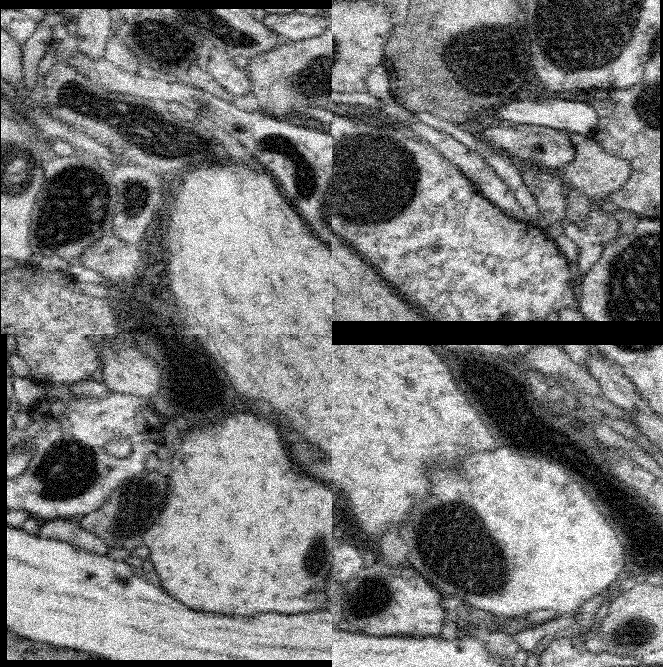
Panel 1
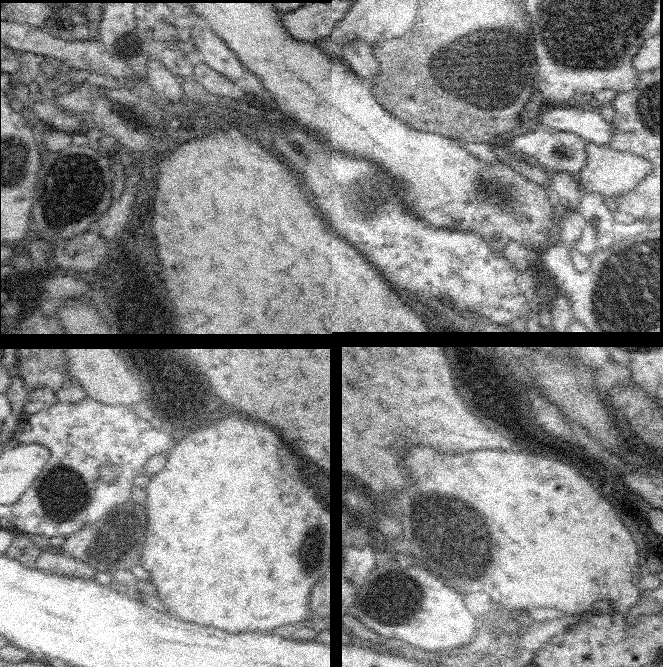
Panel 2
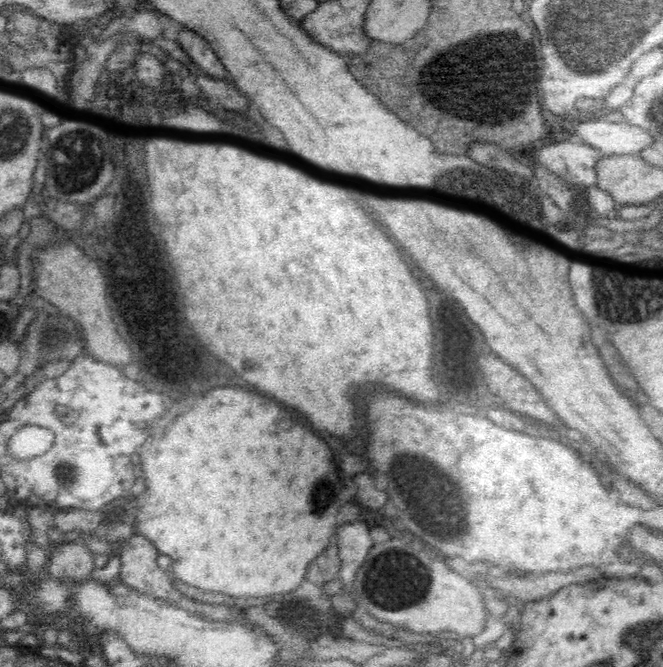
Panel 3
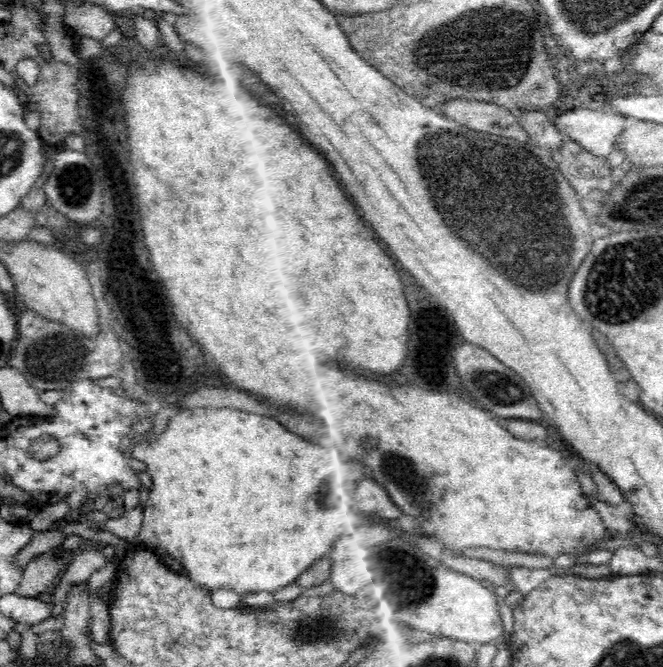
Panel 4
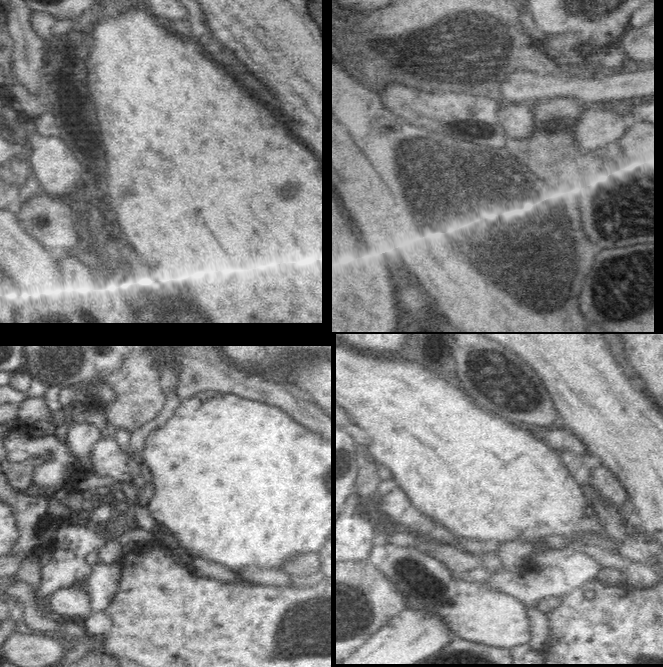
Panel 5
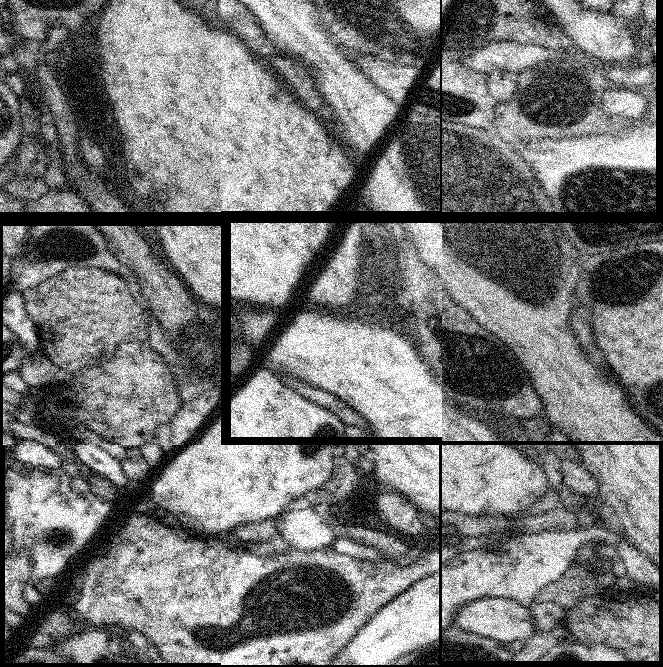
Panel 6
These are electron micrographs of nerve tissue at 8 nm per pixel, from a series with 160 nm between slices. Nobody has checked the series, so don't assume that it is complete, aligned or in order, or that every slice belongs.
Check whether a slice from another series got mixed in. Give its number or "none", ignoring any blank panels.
none

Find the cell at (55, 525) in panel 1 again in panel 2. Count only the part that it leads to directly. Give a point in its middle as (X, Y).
(51, 562)

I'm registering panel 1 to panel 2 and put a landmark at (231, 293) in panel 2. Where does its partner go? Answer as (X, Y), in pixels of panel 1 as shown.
(232, 298)

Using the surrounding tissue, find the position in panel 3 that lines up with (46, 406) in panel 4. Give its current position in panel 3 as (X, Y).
(46, 388)

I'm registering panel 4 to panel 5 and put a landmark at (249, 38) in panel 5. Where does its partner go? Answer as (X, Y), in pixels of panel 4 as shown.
(265, 38)

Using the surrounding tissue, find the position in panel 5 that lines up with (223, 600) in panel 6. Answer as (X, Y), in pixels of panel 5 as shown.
(250, 623)

